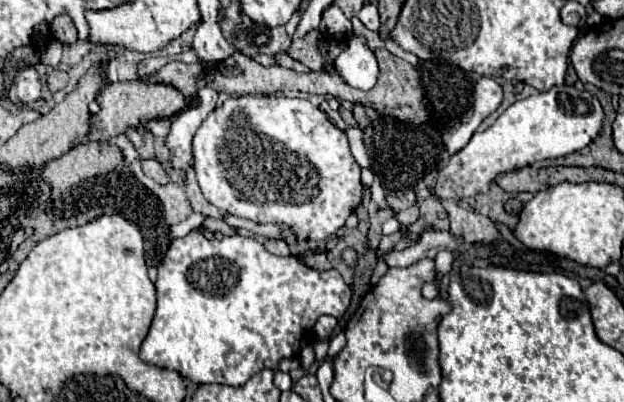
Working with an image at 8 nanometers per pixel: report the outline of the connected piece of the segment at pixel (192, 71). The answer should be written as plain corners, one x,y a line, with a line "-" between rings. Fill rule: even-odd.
170,62
162,70
158,70
154,76
144,76
142,80
150,82
164,82
178,88
186,98
192,98
196,94
196,78
202,72
202,64
182,64
182,62

